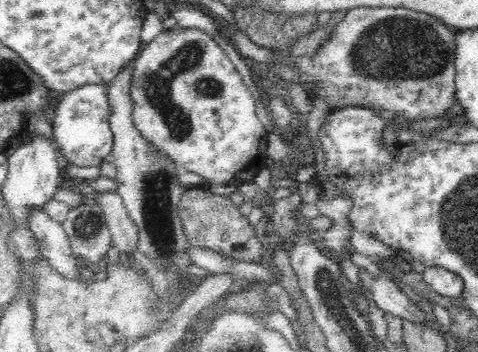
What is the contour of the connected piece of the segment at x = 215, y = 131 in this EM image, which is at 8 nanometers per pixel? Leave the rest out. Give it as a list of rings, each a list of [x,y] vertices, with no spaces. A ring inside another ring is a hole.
[[[178,25],[165,29],[152,42],[142,46],[135,60],[130,87],[133,100],[132,118],[136,128],[159,150],[167,152],[182,170],[197,172],[212,184],[240,186],[266,168],[267,131],[256,115],[254,98],[240,71],[217,43],[215,36],[199,28]]]

